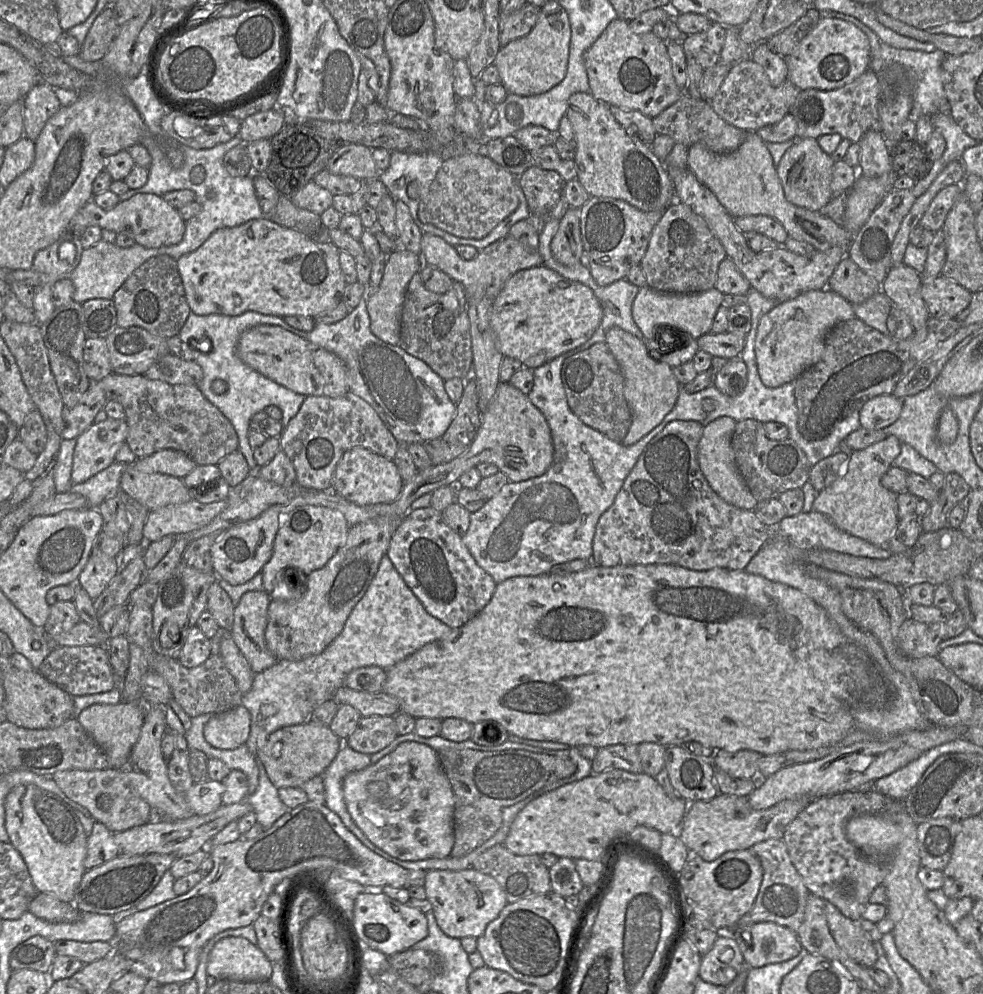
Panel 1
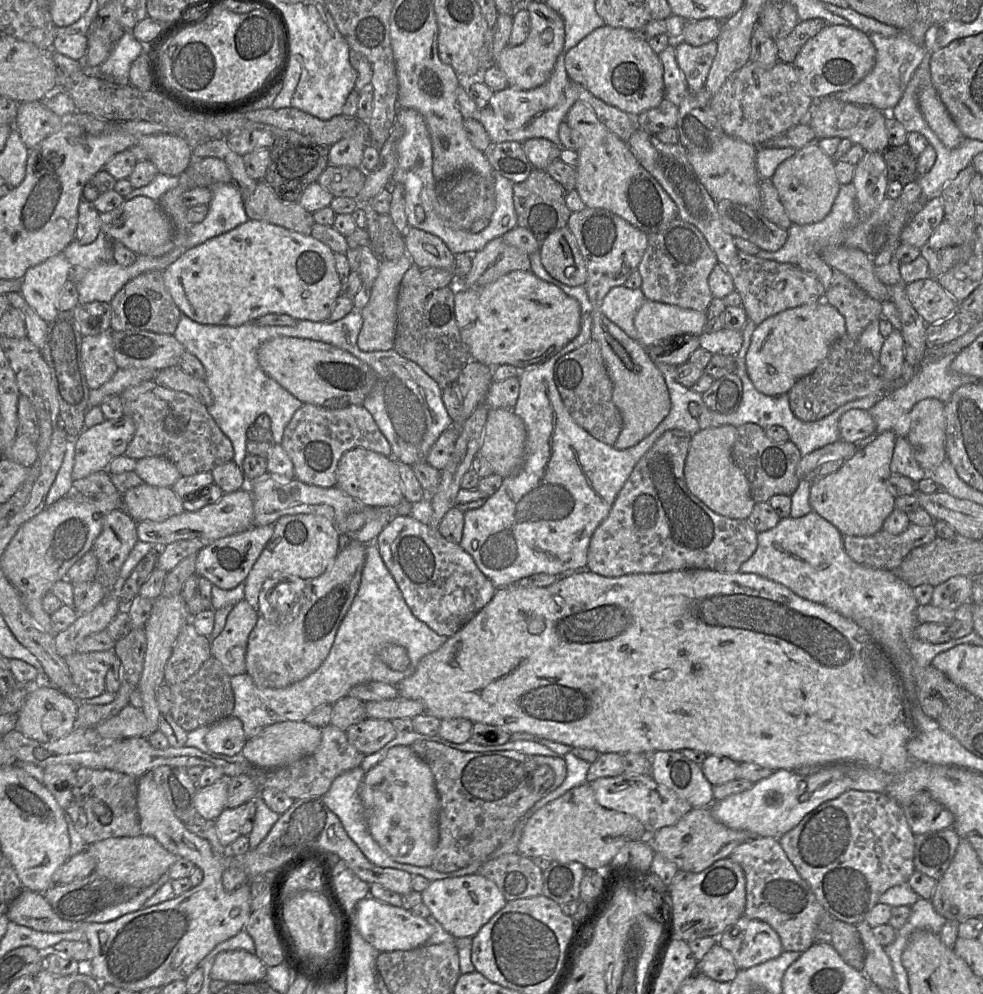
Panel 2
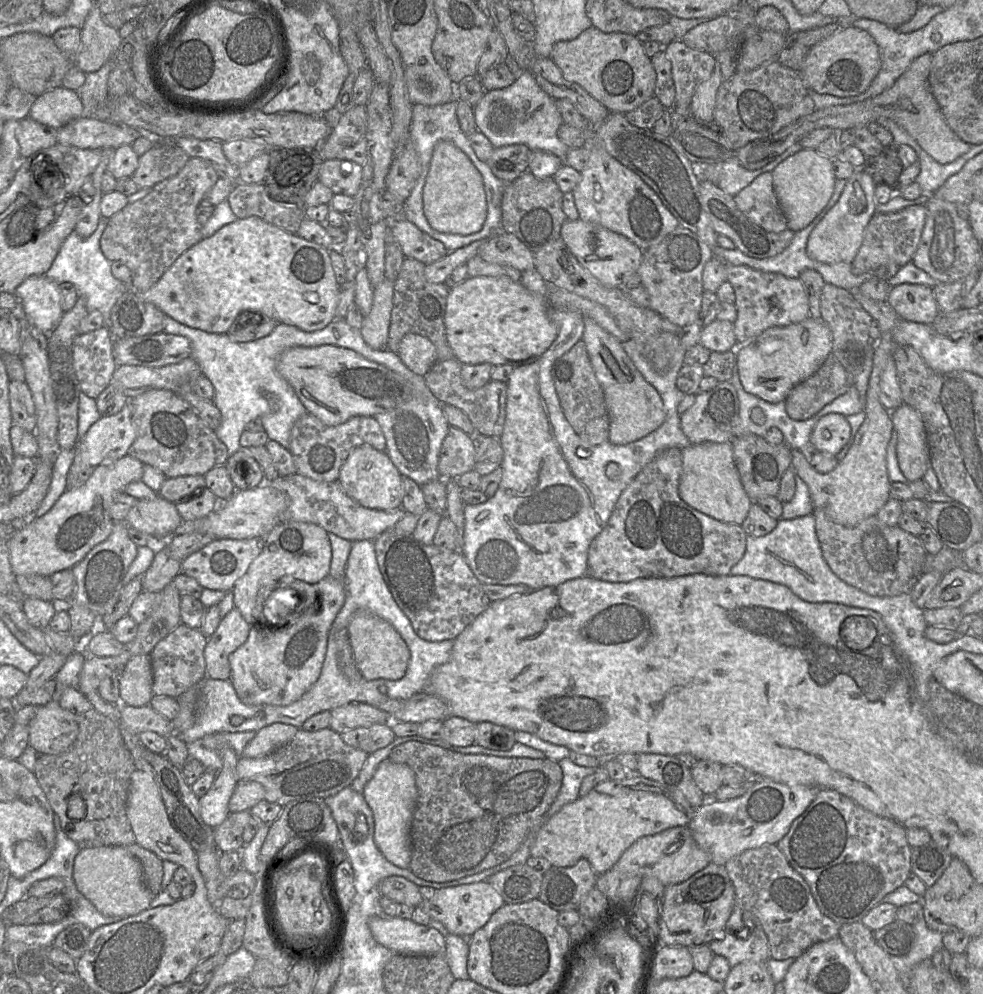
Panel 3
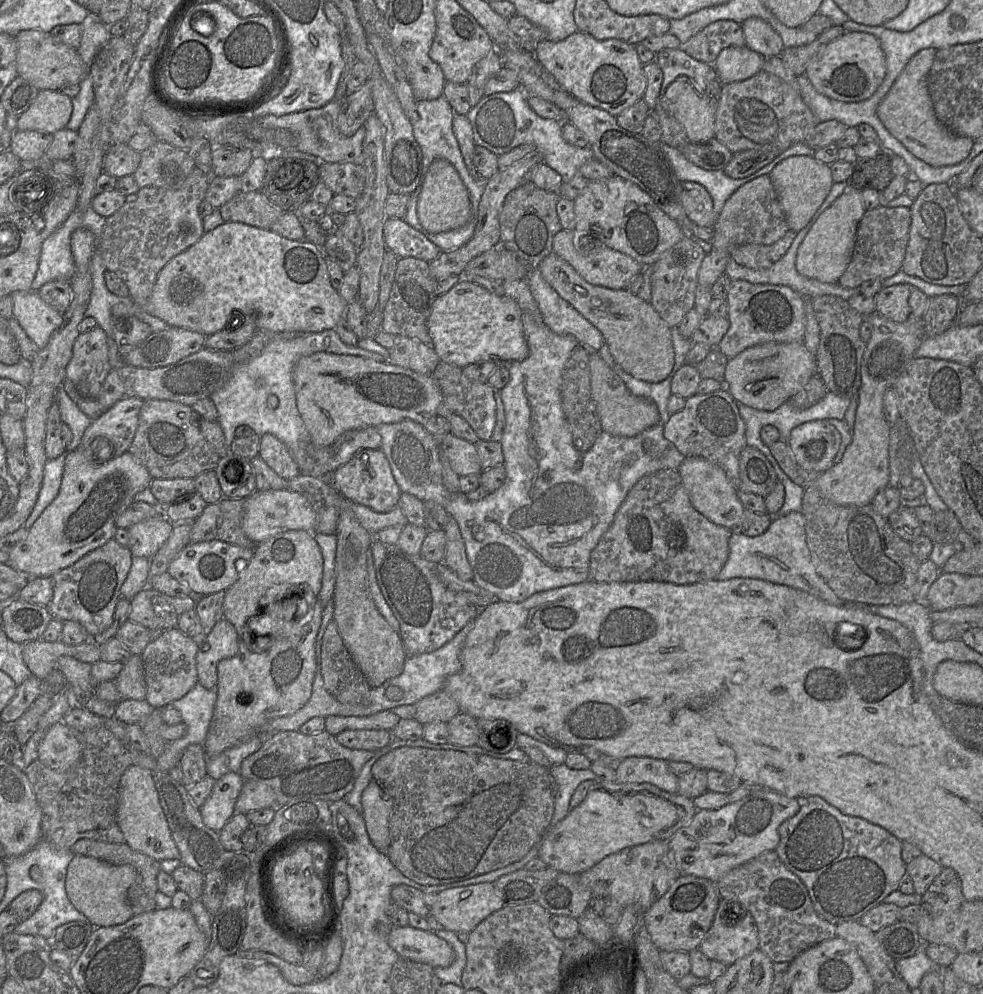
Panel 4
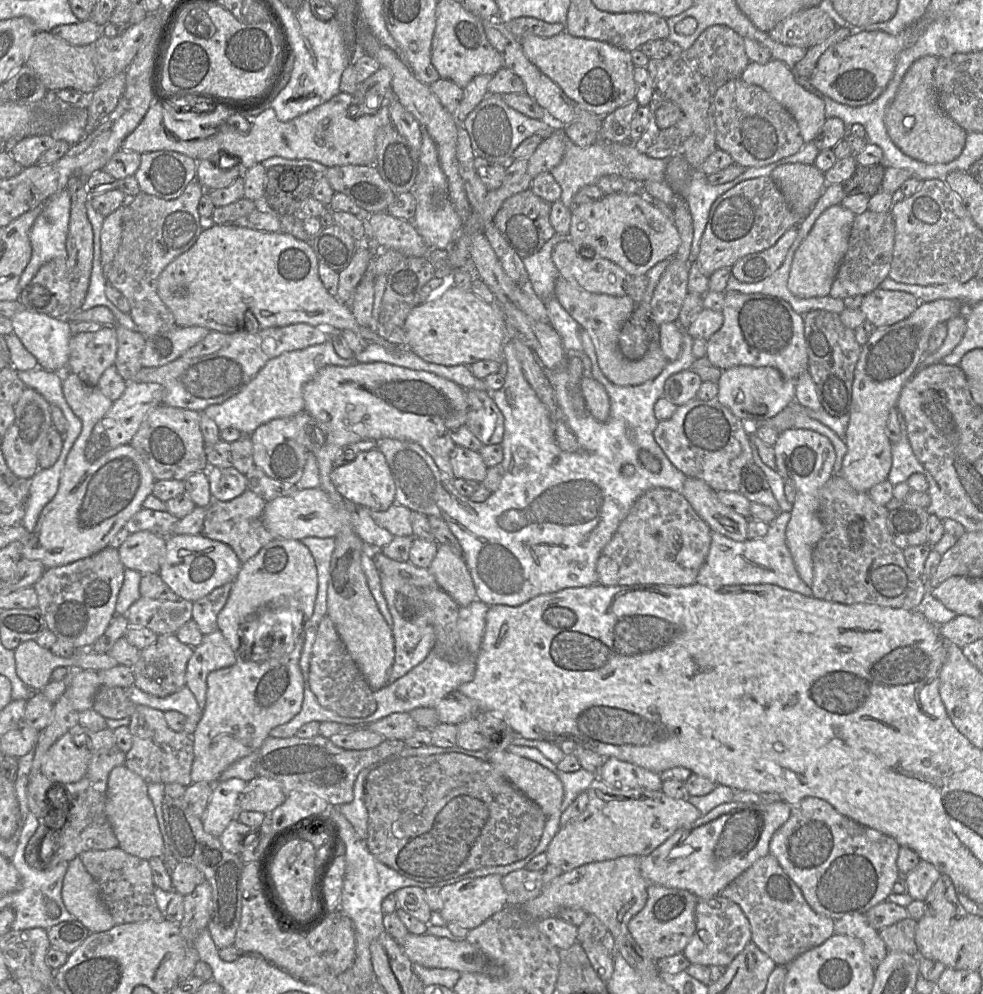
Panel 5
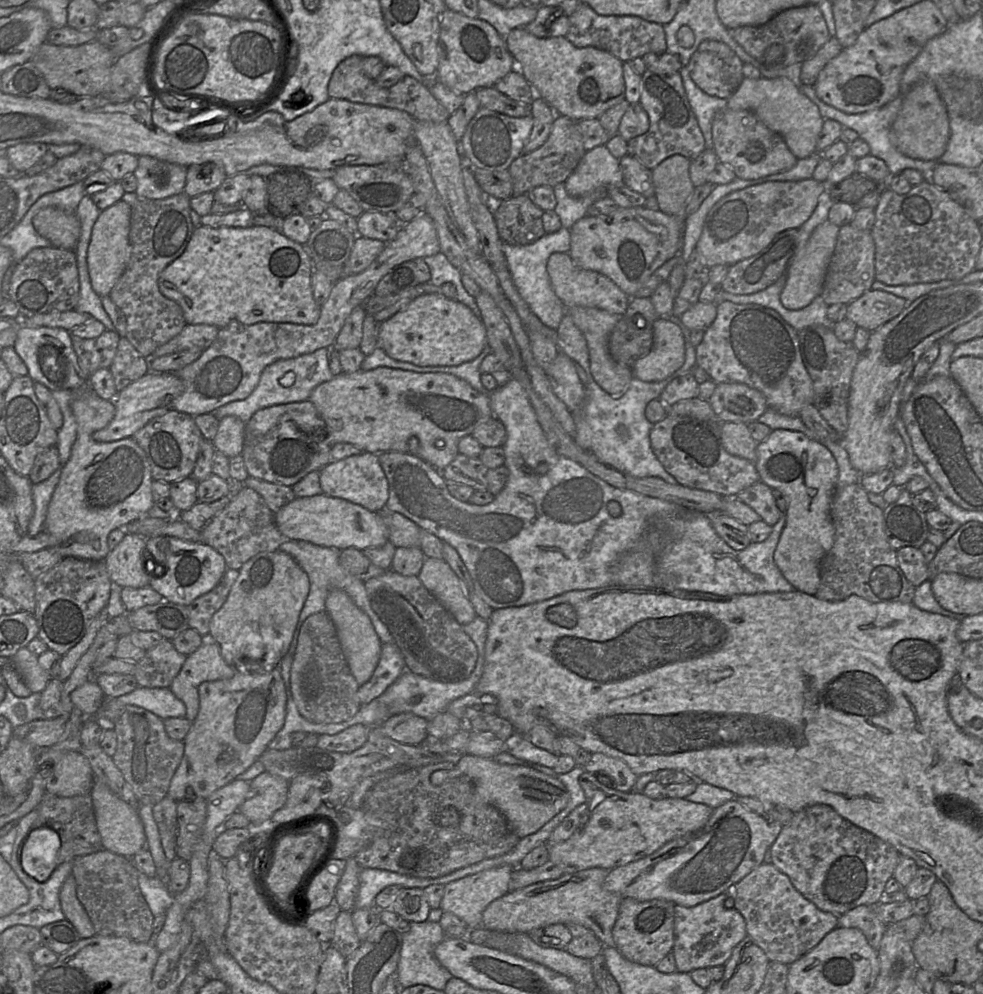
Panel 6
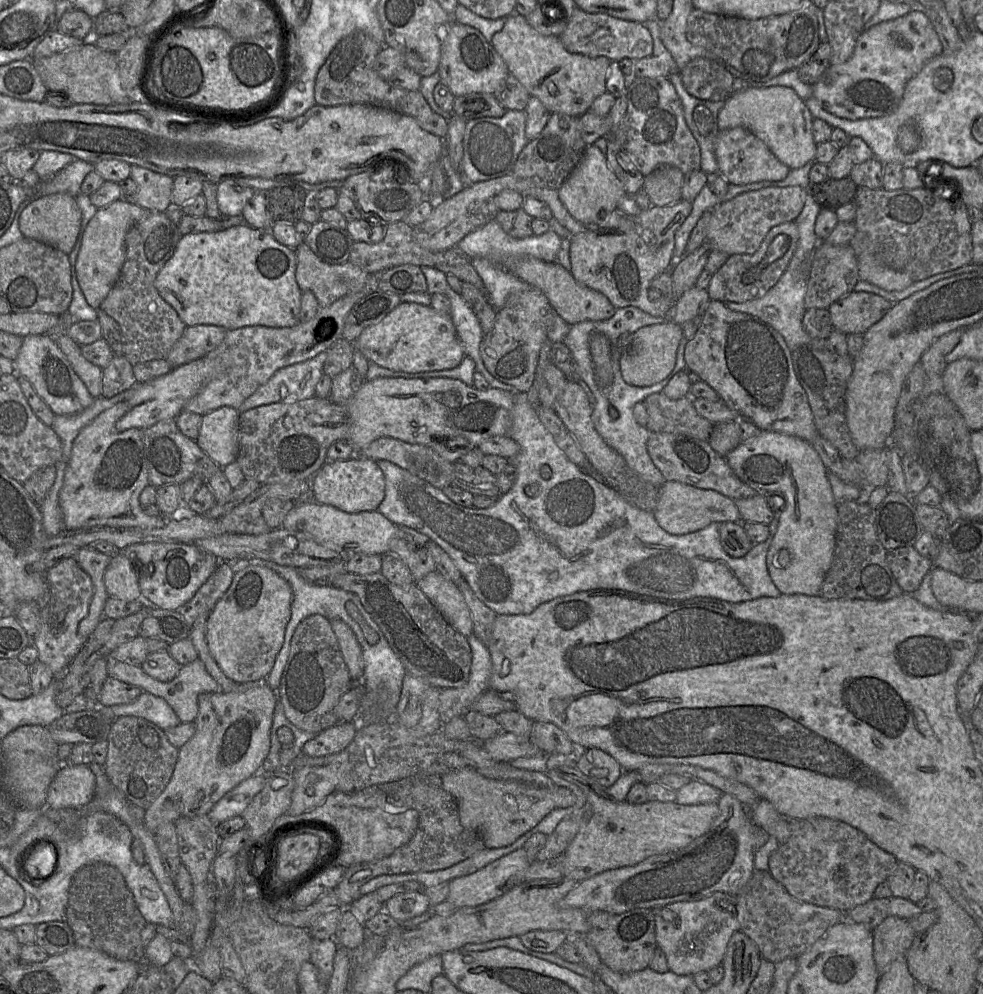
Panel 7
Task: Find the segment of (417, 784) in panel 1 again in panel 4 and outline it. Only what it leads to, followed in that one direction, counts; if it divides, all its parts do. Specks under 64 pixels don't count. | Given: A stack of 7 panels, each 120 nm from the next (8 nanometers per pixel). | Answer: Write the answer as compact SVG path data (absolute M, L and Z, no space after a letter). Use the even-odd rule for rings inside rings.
M371 780L362 793L363 817L372 844L386 854L390 845L389 818L393 807L390 795Z

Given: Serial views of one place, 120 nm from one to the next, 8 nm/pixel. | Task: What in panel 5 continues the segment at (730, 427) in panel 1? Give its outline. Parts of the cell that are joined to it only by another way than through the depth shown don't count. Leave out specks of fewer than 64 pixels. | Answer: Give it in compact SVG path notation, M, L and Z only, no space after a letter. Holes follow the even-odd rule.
M687 477L682 494L711 531L737 542L748 539L748 519L722 504L717 492L704 481Z

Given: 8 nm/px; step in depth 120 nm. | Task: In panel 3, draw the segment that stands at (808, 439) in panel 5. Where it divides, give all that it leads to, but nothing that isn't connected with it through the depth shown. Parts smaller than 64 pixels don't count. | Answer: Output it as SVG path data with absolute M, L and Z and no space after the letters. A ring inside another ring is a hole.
M831 413L819 419L811 433L810 444L814 451L837 455L850 438L851 427L846 416Z

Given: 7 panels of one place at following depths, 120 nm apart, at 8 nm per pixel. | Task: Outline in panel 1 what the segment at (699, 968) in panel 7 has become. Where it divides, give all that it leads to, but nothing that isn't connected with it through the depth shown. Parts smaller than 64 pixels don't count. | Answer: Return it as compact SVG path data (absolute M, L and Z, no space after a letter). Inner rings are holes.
M773 922L734 927L730 934L736 940L747 968L788 961L802 949L795 932Z

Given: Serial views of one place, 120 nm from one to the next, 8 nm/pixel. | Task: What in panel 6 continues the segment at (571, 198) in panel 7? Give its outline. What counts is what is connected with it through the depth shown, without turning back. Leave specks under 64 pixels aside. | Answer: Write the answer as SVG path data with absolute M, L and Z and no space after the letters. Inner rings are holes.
M599 145L584 153L572 174L564 182L565 189L570 196L578 197L599 187L621 184L622 172L619 159L614 157L606 145Z

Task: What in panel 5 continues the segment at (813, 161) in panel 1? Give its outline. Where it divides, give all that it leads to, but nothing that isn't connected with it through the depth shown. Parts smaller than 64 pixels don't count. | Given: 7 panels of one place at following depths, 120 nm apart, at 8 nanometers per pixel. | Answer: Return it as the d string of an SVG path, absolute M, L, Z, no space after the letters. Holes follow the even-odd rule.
M814 164L780 165L772 171L770 177L782 192L789 208L801 218L810 214L828 185L824 172Z

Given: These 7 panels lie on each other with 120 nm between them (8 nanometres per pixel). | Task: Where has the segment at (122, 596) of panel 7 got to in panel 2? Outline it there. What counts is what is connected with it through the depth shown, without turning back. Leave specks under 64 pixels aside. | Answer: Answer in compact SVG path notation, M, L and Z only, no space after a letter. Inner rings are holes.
M142 483L123 494L123 509L136 522L162 522L184 511L183 500L171 487Z

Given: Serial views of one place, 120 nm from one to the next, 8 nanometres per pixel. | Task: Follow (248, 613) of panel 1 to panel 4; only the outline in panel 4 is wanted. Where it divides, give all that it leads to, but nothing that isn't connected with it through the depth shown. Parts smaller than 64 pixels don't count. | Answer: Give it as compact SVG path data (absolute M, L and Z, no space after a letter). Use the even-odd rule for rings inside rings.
M219 619L200 645L196 656L198 683L206 689L215 689L217 685L218 663L234 657L239 651L239 636L231 622Z

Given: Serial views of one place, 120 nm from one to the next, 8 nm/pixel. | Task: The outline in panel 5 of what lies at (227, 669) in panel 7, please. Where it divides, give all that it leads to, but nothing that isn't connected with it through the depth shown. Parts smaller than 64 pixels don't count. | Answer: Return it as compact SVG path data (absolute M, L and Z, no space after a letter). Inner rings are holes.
M274 539L267 545L265 545L263 548L260 549L260 551L250 558L247 562L242 564L242 567L236 577L236 579L232 583L232 589L230 591L229 597L219 612L217 616L217 629L222 632L223 636L228 641L229 645L231 646L232 650L236 653L236 655L239 658L247 659L255 661L258 654L260 654L264 650L269 649L269 658L282 658L283 656L289 654L297 641L297 639L301 636L302 633L302 623L307 621L313 614L314 607L315 607L315 600L317 596L318 591L318 575L317 575L317 568L314 561L314 558L310 552L310 550L299 540L292 540L292 539ZM256 640L270 640L274 642L273 647L269 647L264 642L264 648L263 649L255 649L256 652L253 654L251 651L251 648L248 648L248 642L247 641L256 641Z

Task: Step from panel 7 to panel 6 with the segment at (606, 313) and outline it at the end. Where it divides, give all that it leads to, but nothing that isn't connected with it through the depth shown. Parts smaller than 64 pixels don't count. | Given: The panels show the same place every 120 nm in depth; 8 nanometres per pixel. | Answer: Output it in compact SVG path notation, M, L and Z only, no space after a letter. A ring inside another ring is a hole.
M554 252L547 261L551 286L566 308L573 306L595 307L622 316L631 297L623 292L609 277L577 266L568 252Z

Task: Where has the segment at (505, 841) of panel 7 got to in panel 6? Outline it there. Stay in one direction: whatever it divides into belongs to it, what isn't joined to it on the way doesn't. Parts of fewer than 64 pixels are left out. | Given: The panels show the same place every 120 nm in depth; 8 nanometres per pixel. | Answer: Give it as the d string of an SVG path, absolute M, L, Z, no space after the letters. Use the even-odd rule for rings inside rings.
M463 754L453 770L438 770L432 773L430 781L439 786L446 781L467 776L474 784L484 802L496 807L506 818L511 830L520 838L533 834L566 807L569 792L555 777L529 767L499 764L492 758Z

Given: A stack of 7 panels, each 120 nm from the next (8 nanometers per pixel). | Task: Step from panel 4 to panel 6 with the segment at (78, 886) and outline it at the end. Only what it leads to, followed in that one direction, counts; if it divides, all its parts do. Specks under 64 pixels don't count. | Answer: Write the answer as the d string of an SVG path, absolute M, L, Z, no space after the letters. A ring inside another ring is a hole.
M72 873L65 880L60 892L61 908L68 920L77 930L82 939L96 935L94 926L77 897L76 881Z

